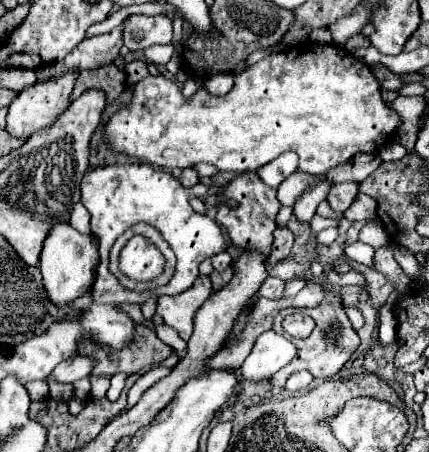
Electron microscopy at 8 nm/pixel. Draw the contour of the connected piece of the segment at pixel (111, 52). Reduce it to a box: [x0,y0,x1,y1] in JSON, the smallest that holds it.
[36,23,124,81]

